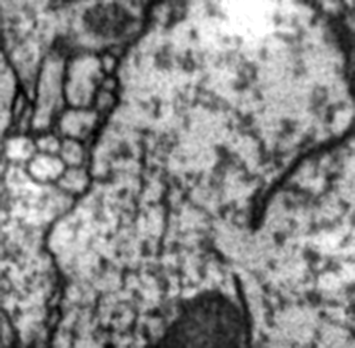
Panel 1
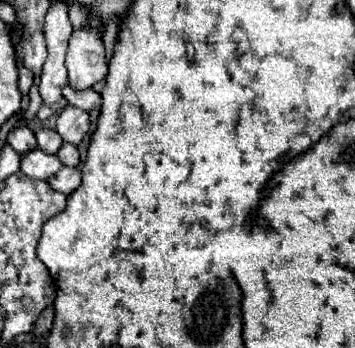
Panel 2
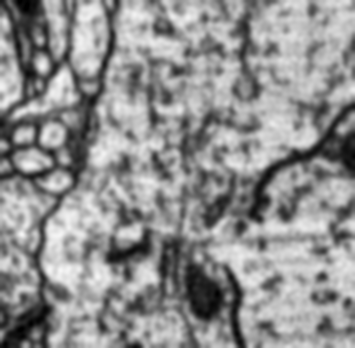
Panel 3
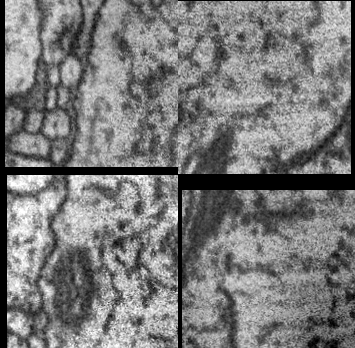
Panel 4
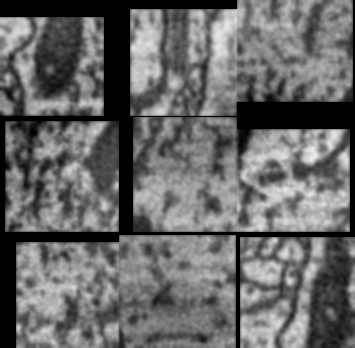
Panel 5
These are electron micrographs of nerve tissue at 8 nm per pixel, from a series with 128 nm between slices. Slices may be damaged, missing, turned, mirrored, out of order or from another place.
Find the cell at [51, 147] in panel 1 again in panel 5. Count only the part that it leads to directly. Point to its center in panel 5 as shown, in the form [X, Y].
[292, 251]

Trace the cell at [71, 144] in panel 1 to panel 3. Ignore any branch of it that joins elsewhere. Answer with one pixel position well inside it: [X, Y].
[64, 158]

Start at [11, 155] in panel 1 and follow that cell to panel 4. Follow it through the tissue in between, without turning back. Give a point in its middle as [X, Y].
[34, 121]

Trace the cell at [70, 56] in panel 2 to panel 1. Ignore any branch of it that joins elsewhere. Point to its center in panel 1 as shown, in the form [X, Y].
[85, 72]

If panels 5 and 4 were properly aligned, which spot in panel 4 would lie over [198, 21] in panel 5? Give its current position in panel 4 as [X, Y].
[73, 5]

